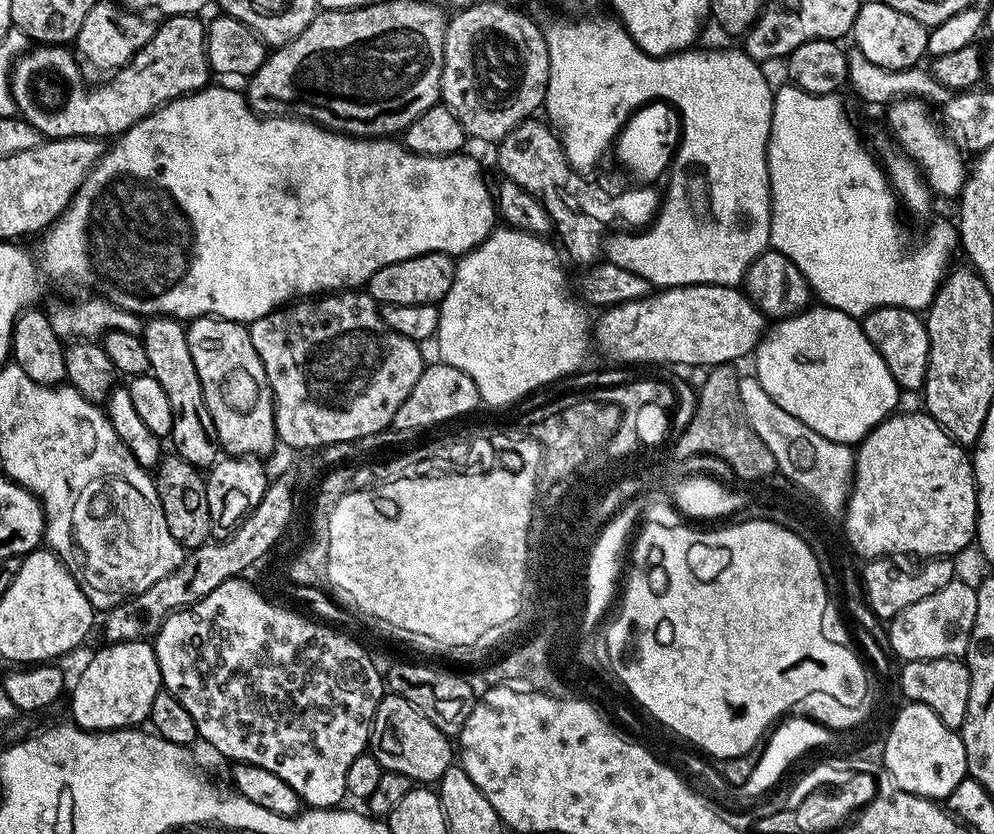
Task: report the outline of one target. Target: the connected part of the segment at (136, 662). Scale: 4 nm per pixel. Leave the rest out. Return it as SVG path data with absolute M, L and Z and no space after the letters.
M147 640L105 643L88 660L76 685L71 685L72 720L86 732L115 732L117 728L135 728L148 720L150 706L162 690L155 647Z

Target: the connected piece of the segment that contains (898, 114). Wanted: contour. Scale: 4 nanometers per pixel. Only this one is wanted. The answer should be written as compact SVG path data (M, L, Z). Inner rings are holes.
M905 98L895 99L887 105L888 125L887 131L899 147L904 149L911 160L920 167L929 188L937 197L959 197L964 188L966 179L965 153L947 135L942 134L941 125L932 117L932 112L927 103L921 99Z

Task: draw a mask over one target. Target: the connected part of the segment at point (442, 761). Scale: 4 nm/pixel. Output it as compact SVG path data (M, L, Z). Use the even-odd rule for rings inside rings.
M386 694L378 702L378 710L372 719L370 754L385 772L406 774L406 778L414 782L439 781L443 772L454 764L453 741L406 698L393 694Z

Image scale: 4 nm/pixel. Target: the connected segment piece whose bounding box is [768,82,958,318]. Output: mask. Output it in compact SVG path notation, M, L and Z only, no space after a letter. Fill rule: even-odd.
M791 82L785 83L785 85L785 88L777 87L772 97L772 129L768 139L768 177L770 178L770 190L772 191L771 247L777 252L786 254L786 258L790 258L790 262L794 262L794 266L798 266L798 270L802 270L802 274L812 290L813 297L821 305L837 308L857 318L863 318L868 312L873 312L879 308L927 310L932 304L932 300L936 297L936 291L944 283L945 275L950 268L948 263L952 260L952 251L957 251L957 229L953 225L951 228L946 221L940 220L937 224L929 226L928 233L924 236L924 241L915 248L908 241L908 232L904 229L903 222L900 221L901 209L898 207L896 191L892 189L892 184L888 181L888 175L884 173L883 167L879 159L874 155L873 149L869 147L866 140L860 137L859 130L852 125L852 120L848 117L848 112L844 109L843 102L839 100L841 97L836 94L830 96L810 94L806 90L797 88Z

